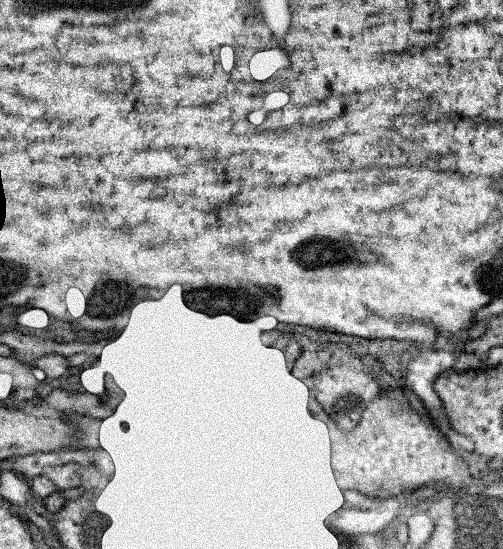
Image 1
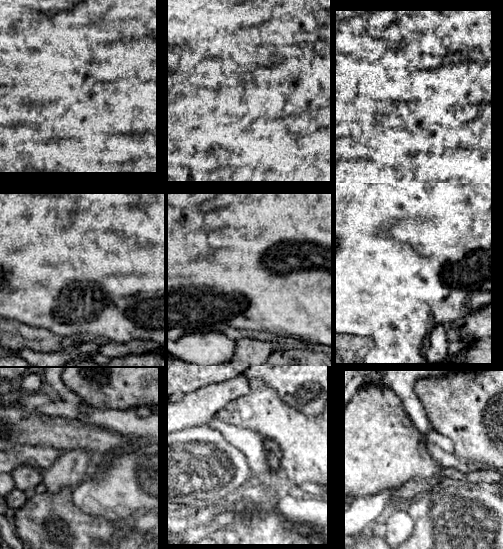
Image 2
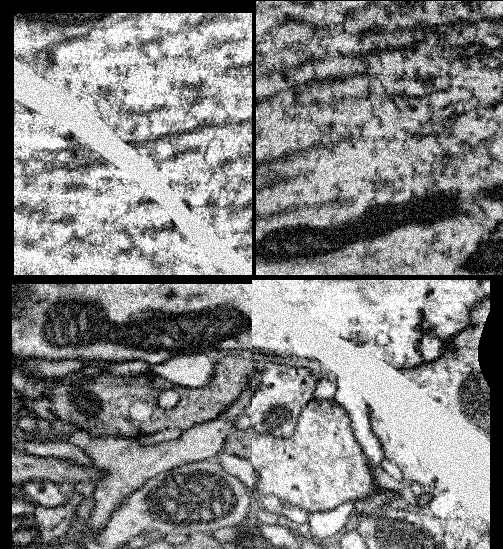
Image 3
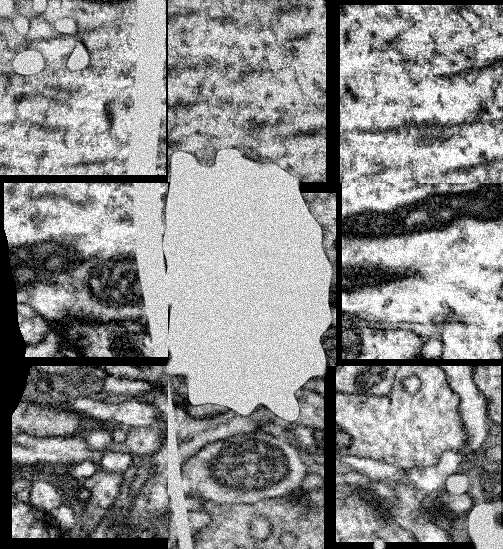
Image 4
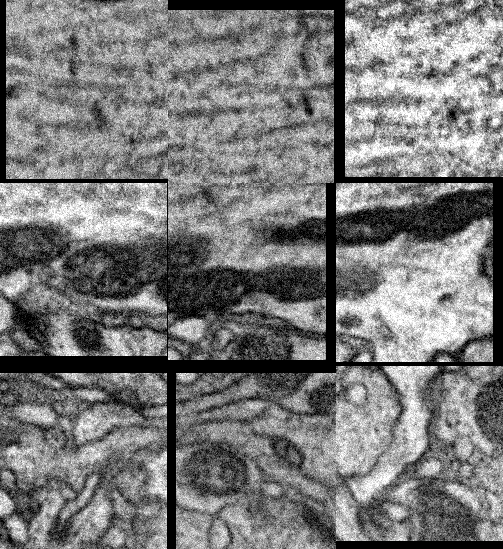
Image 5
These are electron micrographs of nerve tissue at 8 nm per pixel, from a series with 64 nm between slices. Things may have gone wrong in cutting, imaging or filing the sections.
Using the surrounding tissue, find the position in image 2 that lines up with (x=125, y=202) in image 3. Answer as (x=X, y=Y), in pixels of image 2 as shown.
(x=134, y=155)

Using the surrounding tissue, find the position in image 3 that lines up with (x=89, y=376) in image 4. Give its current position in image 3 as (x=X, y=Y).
(x=31, y=418)

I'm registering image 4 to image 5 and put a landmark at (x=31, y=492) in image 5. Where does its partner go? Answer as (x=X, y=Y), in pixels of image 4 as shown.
(x=79, y=483)

